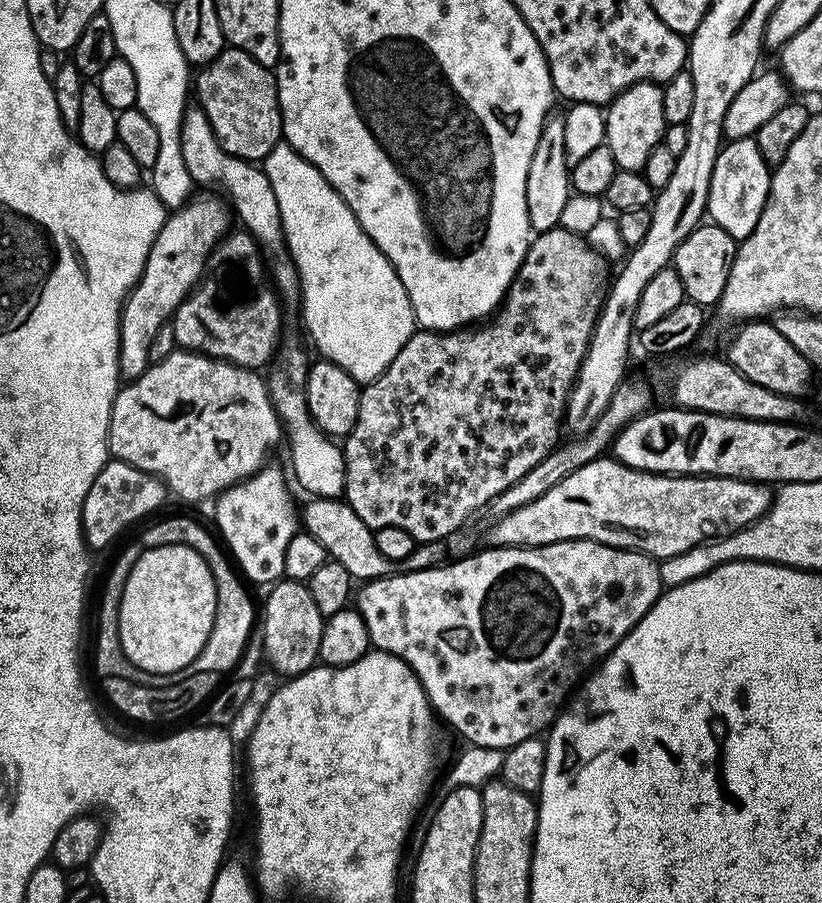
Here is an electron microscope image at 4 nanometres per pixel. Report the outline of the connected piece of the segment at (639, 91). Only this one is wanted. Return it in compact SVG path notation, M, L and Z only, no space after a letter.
M647 80L641 84L622 90L612 103L607 105L604 117L604 143L608 145L610 154L614 154L614 162L619 170L643 172L646 158L650 158L650 150L654 150L664 139L664 115L662 114L663 87Z

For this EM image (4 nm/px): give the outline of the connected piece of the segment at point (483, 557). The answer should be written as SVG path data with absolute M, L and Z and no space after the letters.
M559 540L537 548L488 546L485 549L485 552L464 556L453 564L444 562L439 566L423 568L417 572L400 570L400 573L397 571L395 574L361 583L354 596L354 607L362 614L362 622L366 622L371 647L394 654L411 666L426 698L432 704L433 712L443 723L445 720L462 739L468 740L464 742L471 746L507 750L518 746L518 742L539 737L551 725L565 707L570 693L581 683L585 673L597 662L603 661L608 653L613 652L618 642L622 642L622 638L626 638L626 634L630 634L630 630L638 626L638 622L650 610L650 606L654 606L654 602L661 594L662 585L660 569L653 557L647 556L644 552L632 552L628 548L611 548L609 544L600 544L596 540Z

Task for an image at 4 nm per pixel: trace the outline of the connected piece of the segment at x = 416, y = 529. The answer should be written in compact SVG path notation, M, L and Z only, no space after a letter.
M559 226L535 233L518 274L512 279L508 293L505 294L503 302L491 319L467 330L413 331L406 346L398 350L394 362L390 362L388 369L378 379L363 385L358 406L358 422L354 422L354 430L350 430L350 434L342 440L346 462L346 486L343 499L352 507L354 514L362 518L366 527L375 530L386 526L398 526L398 530L406 530L406 534L410 534L420 544L447 541L447 536L454 535L479 508L480 511L487 509L489 502L495 496L514 486L514 482L518 482L526 474L530 474L530 470L534 470L534 466L541 464L552 453L552 449L561 443L560 432L562 433L568 395L596 325L598 311L596 291L599 290L600 283L602 283L601 288L605 283L604 260L584 240L587 239L581 233L571 232Z

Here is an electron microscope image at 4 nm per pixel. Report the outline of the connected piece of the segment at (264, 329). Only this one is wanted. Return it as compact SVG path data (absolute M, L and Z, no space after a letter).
M247 230L239 231L229 231L224 239L216 243L216 248L204 264L204 275L200 283L177 306L170 323L176 343L181 349L200 352L204 356L211 356L213 360L227 360L229 364L236 364L240 368L260 370L271 365L272 357L276 355L281 343L282 304L275 287L266 279L266 264L262 259L260 245Z

